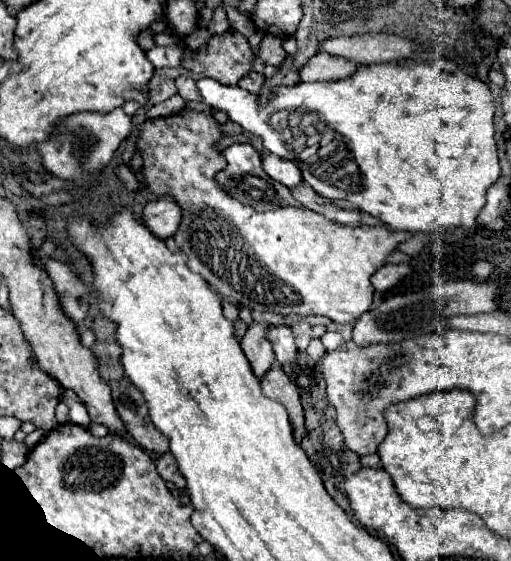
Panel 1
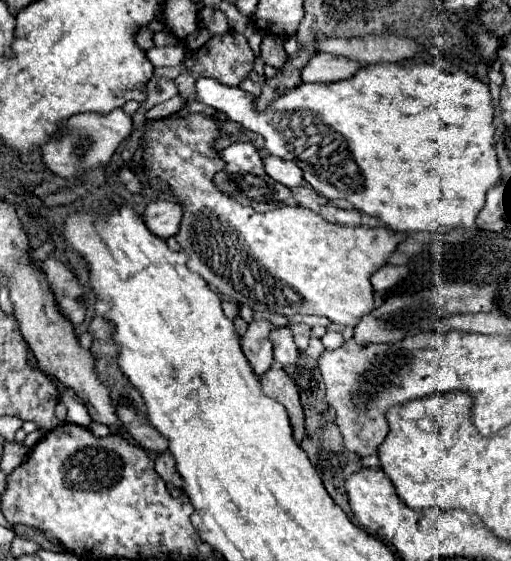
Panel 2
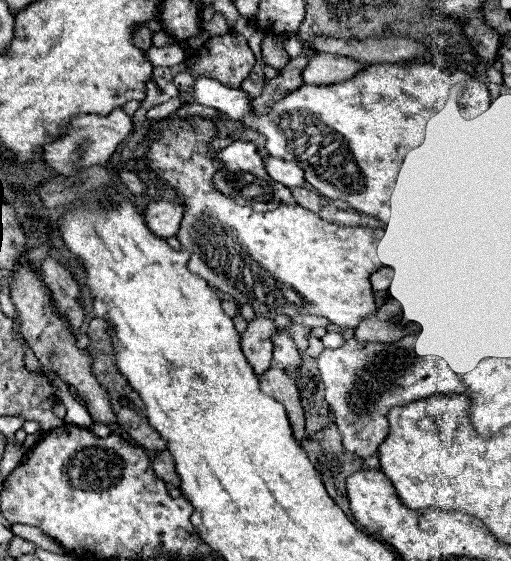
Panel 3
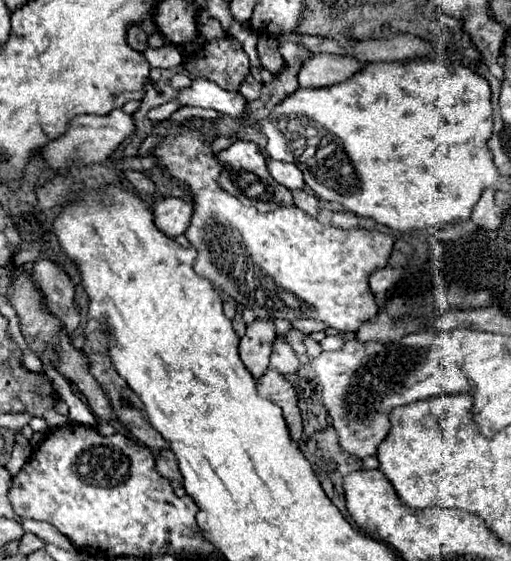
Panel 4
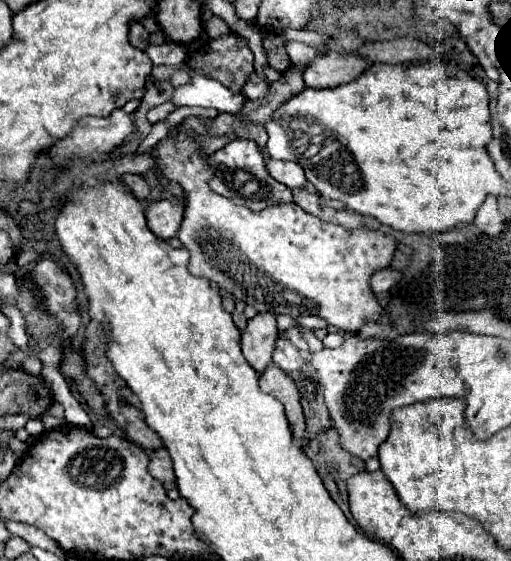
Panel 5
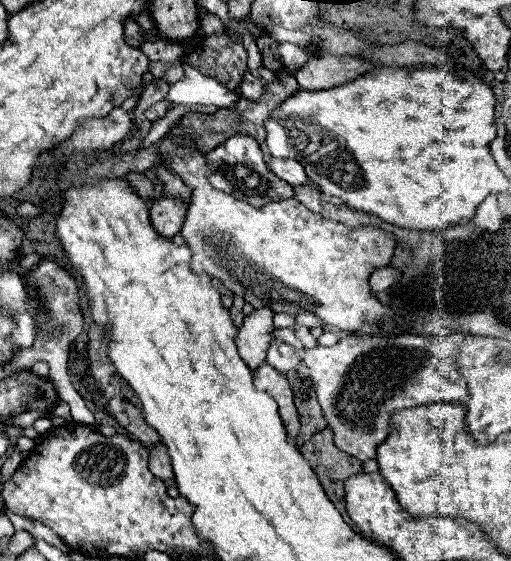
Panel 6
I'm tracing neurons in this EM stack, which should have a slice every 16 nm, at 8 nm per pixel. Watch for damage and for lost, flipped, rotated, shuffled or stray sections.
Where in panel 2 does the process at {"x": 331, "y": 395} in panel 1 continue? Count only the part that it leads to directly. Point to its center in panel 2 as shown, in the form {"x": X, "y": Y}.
{"x": 362, "y": 382}

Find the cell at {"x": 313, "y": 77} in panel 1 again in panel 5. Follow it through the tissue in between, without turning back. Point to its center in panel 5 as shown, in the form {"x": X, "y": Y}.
{"x": 329, "y": 70}

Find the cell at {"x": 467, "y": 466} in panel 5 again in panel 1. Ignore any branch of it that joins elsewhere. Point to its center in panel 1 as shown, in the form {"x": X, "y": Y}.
{"x": 433, "y": 453}

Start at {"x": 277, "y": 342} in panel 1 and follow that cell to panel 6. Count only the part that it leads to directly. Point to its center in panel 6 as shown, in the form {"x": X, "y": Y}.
{"x": 283, "y": 358}

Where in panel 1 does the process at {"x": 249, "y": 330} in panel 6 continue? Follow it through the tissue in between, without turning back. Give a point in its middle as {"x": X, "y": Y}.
{"x": 257, "y": 348}

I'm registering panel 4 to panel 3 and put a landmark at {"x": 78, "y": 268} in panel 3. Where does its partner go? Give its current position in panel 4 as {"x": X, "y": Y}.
{"x": 76, "y": 268}

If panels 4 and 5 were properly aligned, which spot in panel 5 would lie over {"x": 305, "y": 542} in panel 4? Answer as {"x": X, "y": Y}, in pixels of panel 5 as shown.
{"x": 308, "y": 543}

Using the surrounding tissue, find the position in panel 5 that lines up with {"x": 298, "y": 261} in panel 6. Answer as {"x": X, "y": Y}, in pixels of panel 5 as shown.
{"x": 298, "y": 264}

